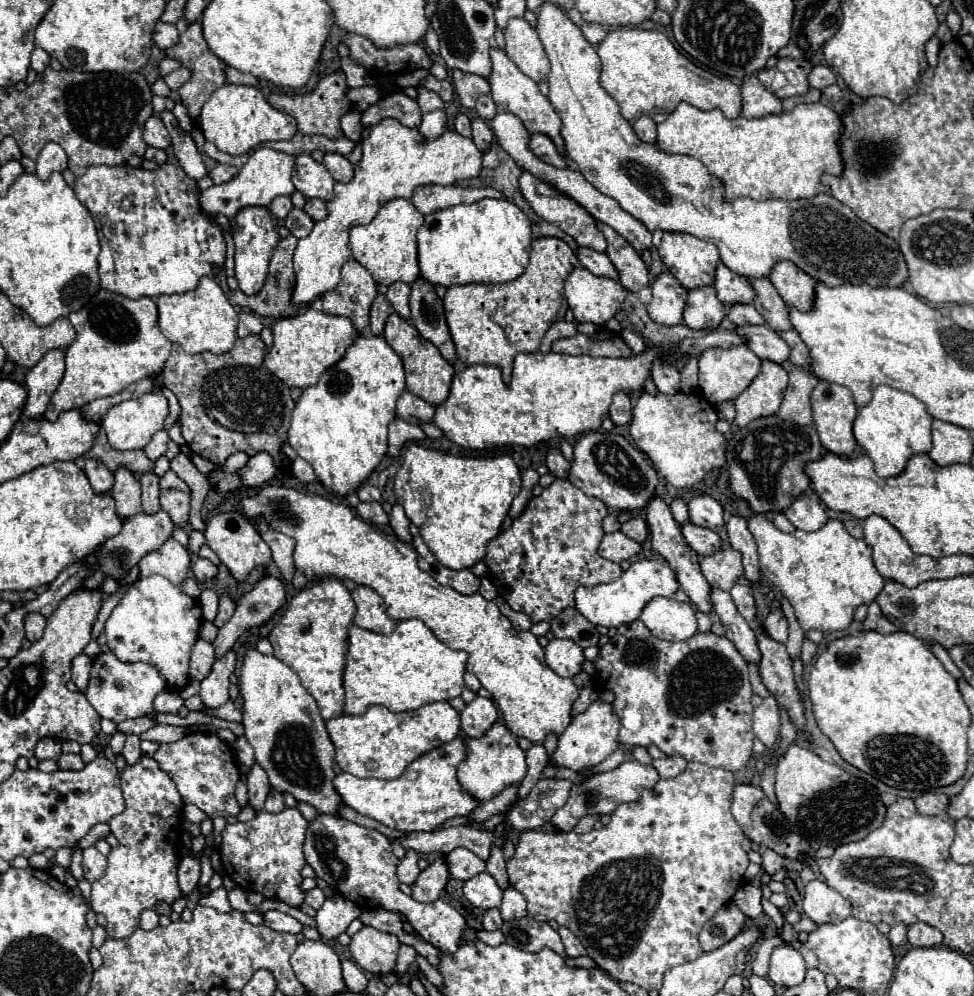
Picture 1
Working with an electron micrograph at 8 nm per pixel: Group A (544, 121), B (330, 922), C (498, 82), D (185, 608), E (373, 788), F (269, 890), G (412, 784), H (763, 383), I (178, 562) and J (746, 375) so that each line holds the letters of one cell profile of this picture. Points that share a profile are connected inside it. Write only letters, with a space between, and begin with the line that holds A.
A C
B
D
E G
F
H
I
J

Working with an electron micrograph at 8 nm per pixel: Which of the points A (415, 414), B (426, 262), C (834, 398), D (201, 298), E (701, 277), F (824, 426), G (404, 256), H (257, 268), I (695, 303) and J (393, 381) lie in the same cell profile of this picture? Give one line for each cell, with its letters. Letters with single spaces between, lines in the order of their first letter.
A
B
C F
D
E
G
H
I
J

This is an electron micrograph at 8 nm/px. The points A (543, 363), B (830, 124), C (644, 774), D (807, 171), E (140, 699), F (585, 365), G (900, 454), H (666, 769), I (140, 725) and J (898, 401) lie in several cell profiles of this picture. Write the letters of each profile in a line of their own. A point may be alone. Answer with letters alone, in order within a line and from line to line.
A F
B D
C
E
G J
H
I

